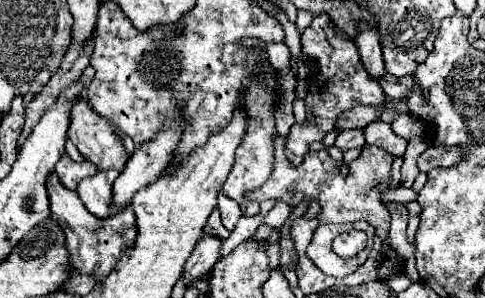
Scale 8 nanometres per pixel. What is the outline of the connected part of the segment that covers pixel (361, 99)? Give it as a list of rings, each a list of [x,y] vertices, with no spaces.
[[[313,19],[313,23],[301,35],[303,53],[319,67],[309,77],[309,93],[305,97],[307,121],[295,123],[287,137],[287,157],[291,165],[299,165],[303,161],[303,153],[309,151],[309,145],[321,141],[335,125],[339,113],[355,107],[355,105],[371,105],[379,107],[387,103],[387,97],[375,79],[371,79],[359,59],[359,51],[351,39],[339,39],[333,31],[327,31],[327,19]]]

